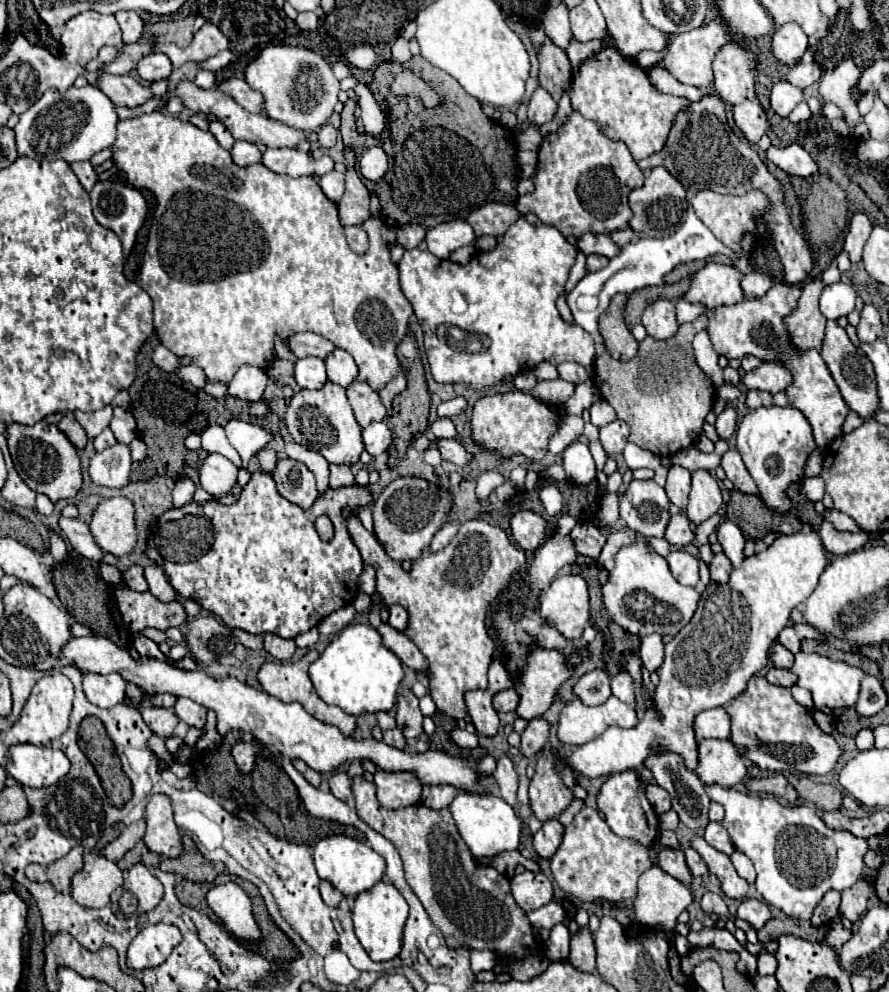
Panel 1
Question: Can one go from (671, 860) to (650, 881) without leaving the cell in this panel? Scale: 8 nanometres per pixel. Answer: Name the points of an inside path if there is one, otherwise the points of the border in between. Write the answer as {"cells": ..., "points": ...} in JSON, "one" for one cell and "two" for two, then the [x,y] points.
{"cells":"two","points":[[659,865],[659,868],[667,872],[667,874],[676,878],[679,882],[689,885]]}

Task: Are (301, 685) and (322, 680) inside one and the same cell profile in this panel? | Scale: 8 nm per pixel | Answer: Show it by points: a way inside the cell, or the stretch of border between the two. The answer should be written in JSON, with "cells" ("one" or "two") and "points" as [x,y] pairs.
{"cells":"two","points":[[320,655],[320,658],[311,664],[308,671],[317,694],[327,704],[338,706],[347,714],[357,717]]}

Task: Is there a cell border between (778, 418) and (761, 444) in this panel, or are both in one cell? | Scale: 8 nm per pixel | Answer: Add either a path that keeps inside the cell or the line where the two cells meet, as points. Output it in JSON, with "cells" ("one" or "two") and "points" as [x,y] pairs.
{"cells":"one","points":[[773,432]]}

